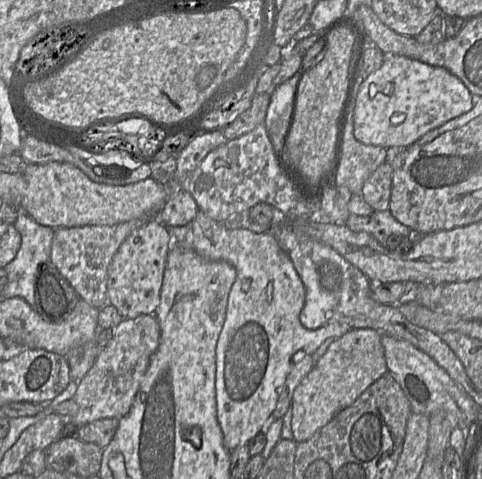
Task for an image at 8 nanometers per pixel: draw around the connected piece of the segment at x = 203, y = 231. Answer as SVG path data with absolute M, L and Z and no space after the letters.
M198 211L187 226L187 239L174 242L192 247L201 257L225 261L234 266L236 279L231 287L225 321L216 345L215 393L217 420L223 433L223 445L228 451L246 445L256 436L272 415L285 380L302 353L312 355L328 338L339 338L350 331L346 323L331 322L317 329L308 329L300 321L305 303L305 287L290 257L269 233L256 233L247 228L227 227Z

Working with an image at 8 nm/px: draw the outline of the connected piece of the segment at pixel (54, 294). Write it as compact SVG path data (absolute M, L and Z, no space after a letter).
M49 261L36 275L35 309L50 322L65 320L80 300L78 293Z

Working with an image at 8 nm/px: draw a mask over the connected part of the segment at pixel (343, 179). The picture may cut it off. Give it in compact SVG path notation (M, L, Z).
M355 97L348 107L343 145L335 185L344 186L351 194L360 195L364 182L371 173L387 161L387 149L366 145L354 136L353 109Z

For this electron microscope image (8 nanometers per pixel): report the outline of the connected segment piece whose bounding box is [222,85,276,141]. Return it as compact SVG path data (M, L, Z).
M271 85L266 92L255 94L249 109L222 130L228 141L239 138L252 131L258 125L265 123L267 109L275 89Z

